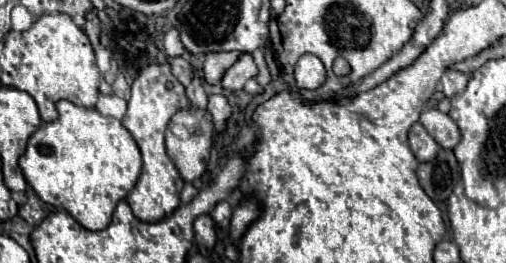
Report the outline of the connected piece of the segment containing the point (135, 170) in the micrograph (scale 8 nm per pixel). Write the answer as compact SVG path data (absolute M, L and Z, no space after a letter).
M59 101L55 107L59 117L53 123L43 123L29 137L27 151L19 159L19 167L23 171L23 177L41 201L57 209L65 209L71 217L75 217L79 225L83 225L89 231L101 231L109 225L117 203L125 199L131 187L137 183L143 169L141 151L119 119L103 117L95 109L79 107L69 101Z

